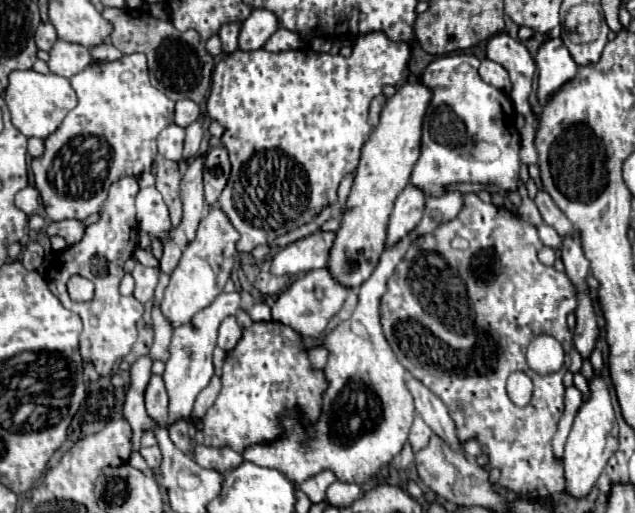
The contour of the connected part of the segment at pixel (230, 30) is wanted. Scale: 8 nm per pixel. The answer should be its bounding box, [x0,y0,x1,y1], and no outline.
[219,23,241,53]

